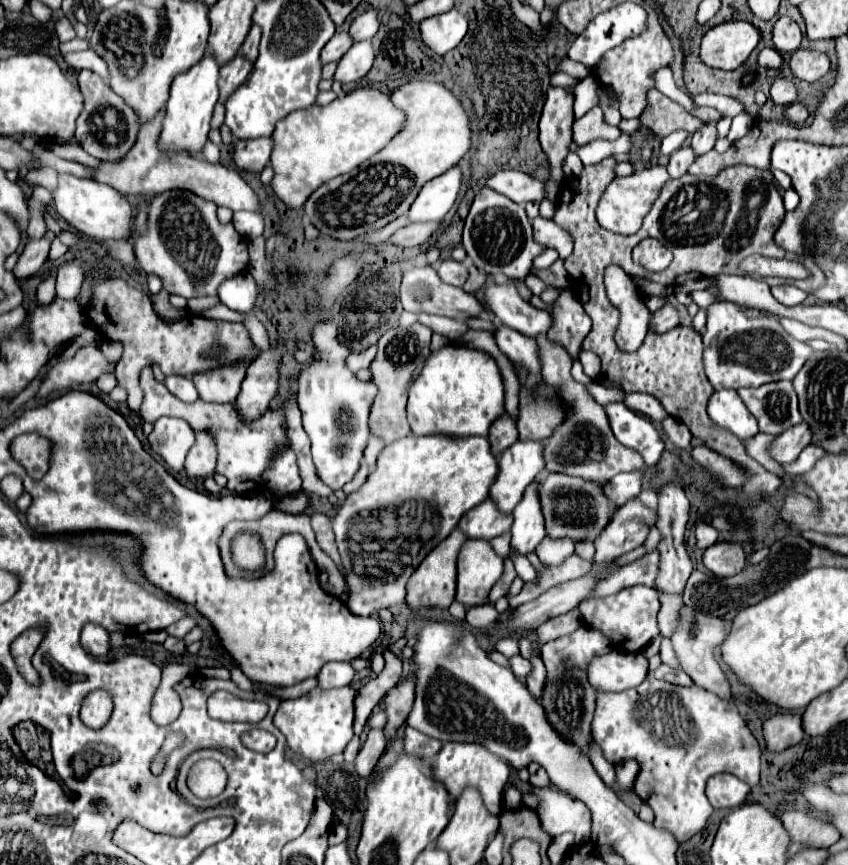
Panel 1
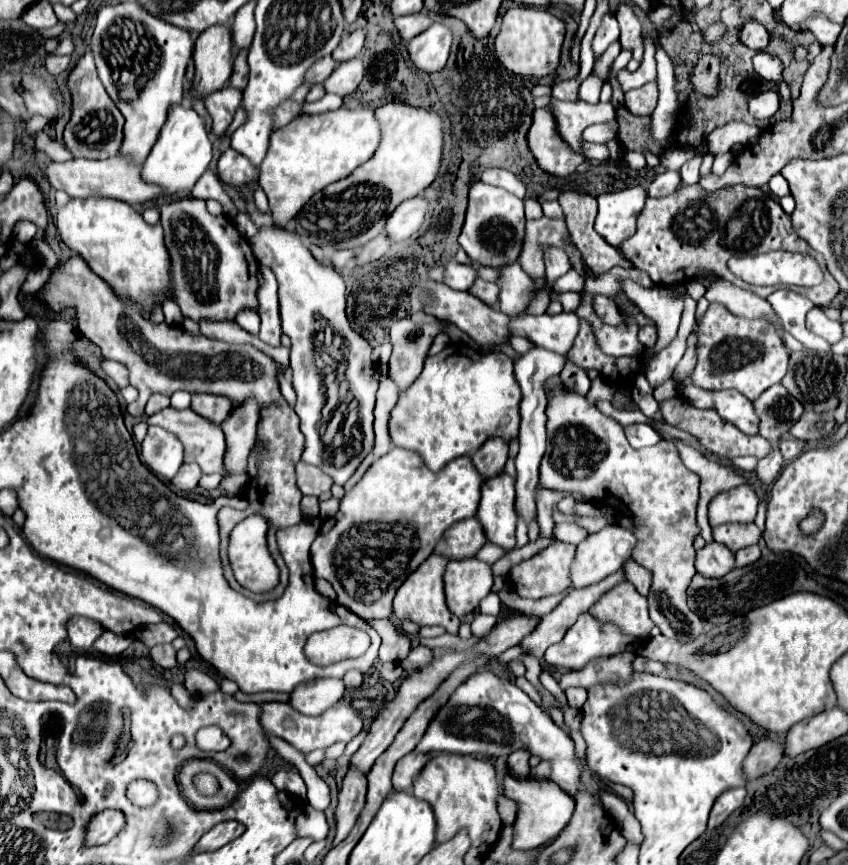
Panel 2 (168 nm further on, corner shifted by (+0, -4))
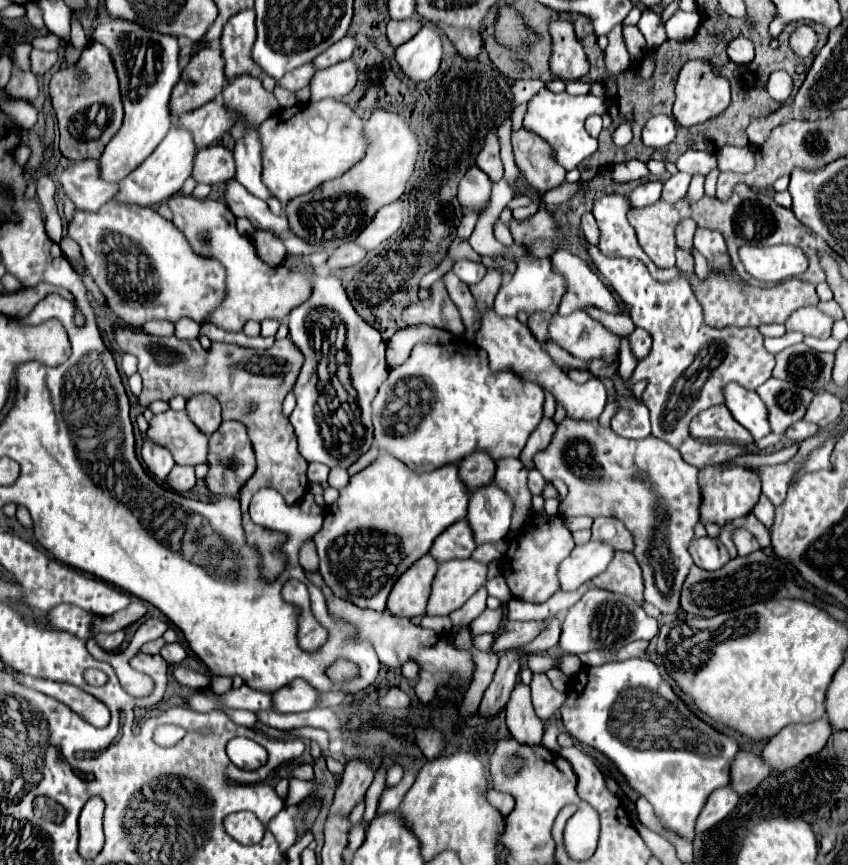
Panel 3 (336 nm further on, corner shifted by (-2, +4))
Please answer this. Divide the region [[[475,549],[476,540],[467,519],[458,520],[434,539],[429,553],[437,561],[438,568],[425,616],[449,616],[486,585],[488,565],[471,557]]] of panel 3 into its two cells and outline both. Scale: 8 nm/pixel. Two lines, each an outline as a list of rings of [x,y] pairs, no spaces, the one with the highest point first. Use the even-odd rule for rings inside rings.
[[[467,519],[458,520],[434,539],[429,553],[437,563],[455,558],[471,558],[476,549],[474,533]]]
[[[474,558],[438,563],[425,616],[449,616],[486,585],[488,565]]]

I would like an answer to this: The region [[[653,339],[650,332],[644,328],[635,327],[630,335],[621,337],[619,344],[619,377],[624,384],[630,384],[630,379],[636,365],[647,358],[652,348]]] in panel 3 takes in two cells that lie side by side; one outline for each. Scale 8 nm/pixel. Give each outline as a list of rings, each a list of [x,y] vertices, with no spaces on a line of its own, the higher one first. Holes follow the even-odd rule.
[[[635,327],[633,332],[629,335],[629,341],[636,359],[641,361],[642,359],[647,358],[653,343],[653,339],[648,330]]]
[[[623,335],[621,337],[621,344],[619,344],[619,367],[618,373],[619,377],[624,384],[630,384],[630,379],[636,365],[639,363],[639,360],[636,359],[634,353],[632,352],[632,347],[630,346],[629,335]]]

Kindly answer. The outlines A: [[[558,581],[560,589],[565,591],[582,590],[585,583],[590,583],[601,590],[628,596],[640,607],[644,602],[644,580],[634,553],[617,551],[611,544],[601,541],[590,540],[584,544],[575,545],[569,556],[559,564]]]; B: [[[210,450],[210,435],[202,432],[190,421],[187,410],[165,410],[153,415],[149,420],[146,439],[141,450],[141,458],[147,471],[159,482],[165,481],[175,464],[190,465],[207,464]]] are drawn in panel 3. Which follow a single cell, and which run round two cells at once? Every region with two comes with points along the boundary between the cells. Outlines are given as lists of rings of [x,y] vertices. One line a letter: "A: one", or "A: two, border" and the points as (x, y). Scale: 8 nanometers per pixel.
A: two, border (617, 551), (605, 569), (589, 582)
B: two, border (146, 438), (150, 438), (166, 447), (176, 463)

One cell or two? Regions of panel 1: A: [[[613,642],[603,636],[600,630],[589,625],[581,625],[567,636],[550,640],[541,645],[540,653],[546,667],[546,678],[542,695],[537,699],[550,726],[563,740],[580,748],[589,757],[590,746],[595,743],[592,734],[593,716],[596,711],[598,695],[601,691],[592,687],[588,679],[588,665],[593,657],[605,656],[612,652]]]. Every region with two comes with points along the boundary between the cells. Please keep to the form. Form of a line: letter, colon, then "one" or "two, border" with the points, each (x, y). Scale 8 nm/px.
A: one

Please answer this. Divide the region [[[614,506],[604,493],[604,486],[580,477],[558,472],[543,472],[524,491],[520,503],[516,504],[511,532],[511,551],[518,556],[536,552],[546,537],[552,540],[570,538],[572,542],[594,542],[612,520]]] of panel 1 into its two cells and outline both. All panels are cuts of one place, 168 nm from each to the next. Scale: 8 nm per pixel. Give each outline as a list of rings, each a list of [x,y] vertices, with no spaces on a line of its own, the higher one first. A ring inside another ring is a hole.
[[[543,472],[537,488],[547,537],[570,538],[572,542],[594,542],[612,520],[614,506],[604,493],[604,486],[580,477],[558,472]]]
[[[536,477],[528,489],[524,491],[520,503],[516,504],[513,514],[511,532],[511,551],[518,556],[528,556],[536,552],[540,543],[546,539],[544,517],[542,517],[537,488],[540,477]]]

